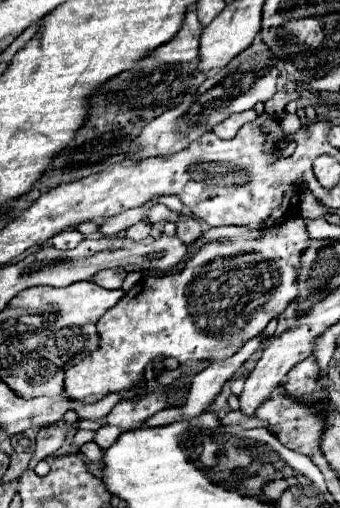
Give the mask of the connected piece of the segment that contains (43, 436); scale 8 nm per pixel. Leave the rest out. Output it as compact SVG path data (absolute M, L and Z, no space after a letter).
M44 425L36 435L36 451L34 451L34 458L30 460L28 468L34 469L39 461L54 455L64 445L66 435L68 435L68 427L64 425Z

